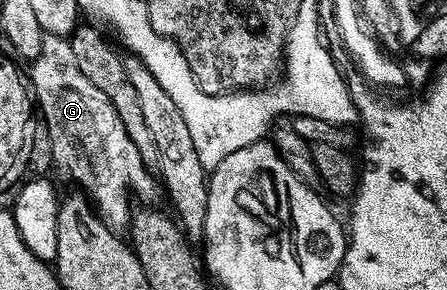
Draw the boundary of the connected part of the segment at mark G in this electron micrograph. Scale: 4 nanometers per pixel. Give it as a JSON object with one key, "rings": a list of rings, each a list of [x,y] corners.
{"rings":[[[44,35],[40,54],[30,68],[29,84],[41,113],[42,127],[43,124],[47,127],[44,129],[51,143],[54,167],[68,172],[84,188],[80,189],[89,197],[108,228],[126,229],[133,211],[127,187],[136,184],[139,188],[147,188],[151,184],[151,176],[121,118],[117,118],[113,102],[109,102],[109,98],[105,98],[105,94],[101,94],[101,90],[97,90],[81,70],[77,70],[70,39]]]}

